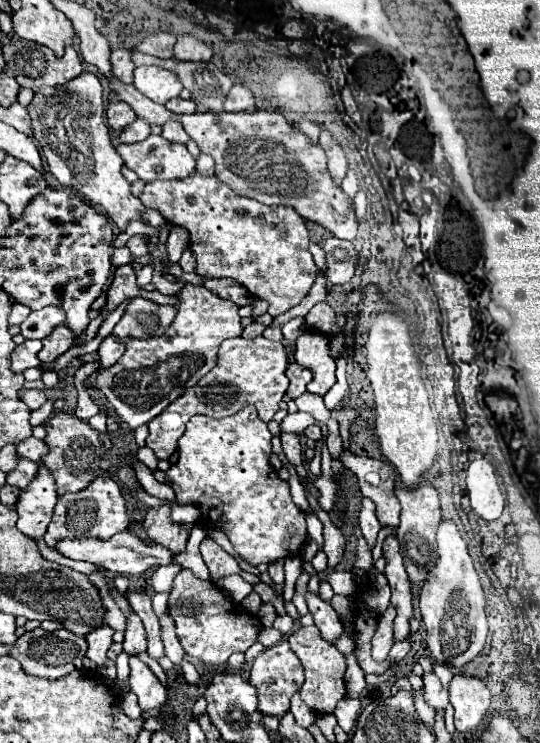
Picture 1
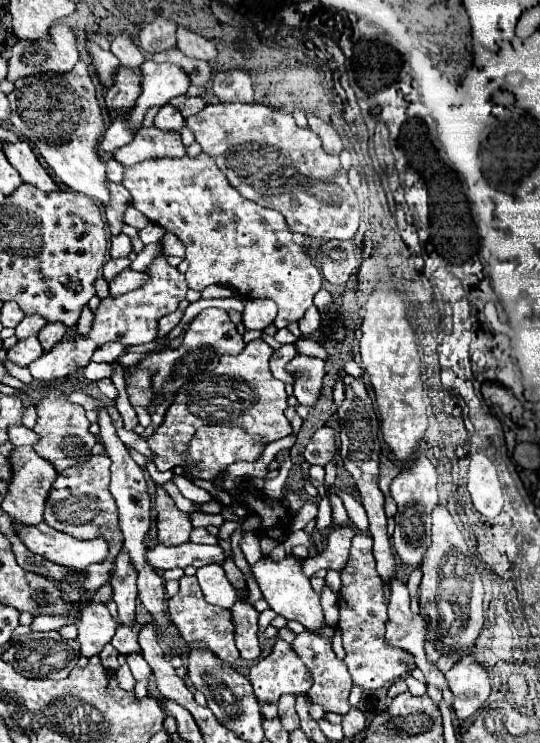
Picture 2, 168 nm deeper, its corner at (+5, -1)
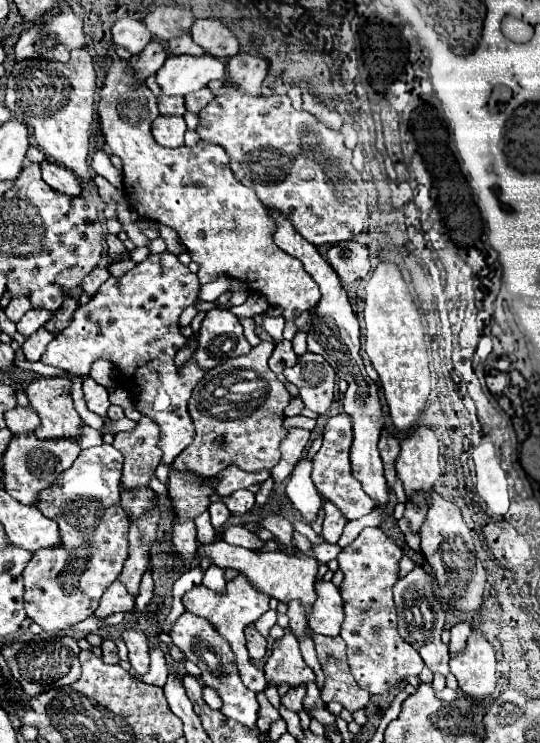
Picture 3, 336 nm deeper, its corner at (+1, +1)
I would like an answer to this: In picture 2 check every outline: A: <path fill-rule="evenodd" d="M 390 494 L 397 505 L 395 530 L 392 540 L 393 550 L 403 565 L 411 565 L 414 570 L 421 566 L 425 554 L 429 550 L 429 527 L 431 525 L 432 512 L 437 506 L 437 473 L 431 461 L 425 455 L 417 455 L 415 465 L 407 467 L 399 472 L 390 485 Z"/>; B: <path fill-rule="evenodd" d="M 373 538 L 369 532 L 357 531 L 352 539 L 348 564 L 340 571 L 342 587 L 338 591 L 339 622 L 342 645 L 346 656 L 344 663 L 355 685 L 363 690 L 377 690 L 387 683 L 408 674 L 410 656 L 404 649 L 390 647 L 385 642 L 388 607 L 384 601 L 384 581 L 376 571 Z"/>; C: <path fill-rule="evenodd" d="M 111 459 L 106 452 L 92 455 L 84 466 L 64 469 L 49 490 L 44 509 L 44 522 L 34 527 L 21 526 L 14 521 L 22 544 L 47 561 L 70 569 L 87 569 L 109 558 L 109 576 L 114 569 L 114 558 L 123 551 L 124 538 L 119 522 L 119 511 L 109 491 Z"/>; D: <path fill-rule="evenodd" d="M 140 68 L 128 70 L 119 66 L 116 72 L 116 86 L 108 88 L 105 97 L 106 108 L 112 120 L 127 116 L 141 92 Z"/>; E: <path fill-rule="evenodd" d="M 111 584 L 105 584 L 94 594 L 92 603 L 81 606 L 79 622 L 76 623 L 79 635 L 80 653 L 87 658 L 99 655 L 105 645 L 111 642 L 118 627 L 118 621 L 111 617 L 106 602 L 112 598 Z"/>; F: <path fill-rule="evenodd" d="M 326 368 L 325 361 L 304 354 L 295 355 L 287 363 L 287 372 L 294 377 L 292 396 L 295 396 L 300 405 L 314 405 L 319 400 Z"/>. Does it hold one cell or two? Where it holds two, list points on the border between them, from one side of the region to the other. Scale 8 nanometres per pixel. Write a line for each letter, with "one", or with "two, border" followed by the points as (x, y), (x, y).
A: one
B: one
C: two, border (44, 522), (76, 538), (85, 539), (101, 536), (109, 545), (109, 556)
D: one
E: one
F: one

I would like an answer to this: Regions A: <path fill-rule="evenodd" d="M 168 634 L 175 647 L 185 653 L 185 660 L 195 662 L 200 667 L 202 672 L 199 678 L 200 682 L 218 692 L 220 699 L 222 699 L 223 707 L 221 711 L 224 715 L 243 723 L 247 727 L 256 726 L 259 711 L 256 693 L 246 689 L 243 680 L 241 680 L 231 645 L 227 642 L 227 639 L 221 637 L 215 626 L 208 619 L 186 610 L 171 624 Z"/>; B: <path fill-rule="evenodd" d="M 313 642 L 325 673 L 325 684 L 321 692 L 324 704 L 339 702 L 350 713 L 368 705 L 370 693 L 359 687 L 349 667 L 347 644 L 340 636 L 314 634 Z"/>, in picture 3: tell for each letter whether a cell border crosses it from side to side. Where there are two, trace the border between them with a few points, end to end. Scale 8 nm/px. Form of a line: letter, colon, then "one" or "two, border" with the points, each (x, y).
A: one
B: one

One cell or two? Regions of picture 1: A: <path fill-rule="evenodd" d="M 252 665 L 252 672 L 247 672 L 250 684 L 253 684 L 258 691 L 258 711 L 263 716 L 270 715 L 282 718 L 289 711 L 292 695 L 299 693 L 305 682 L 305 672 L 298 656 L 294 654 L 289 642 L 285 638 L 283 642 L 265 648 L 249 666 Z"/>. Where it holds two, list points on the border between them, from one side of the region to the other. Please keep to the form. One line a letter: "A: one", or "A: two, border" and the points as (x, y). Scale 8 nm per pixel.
A: one

